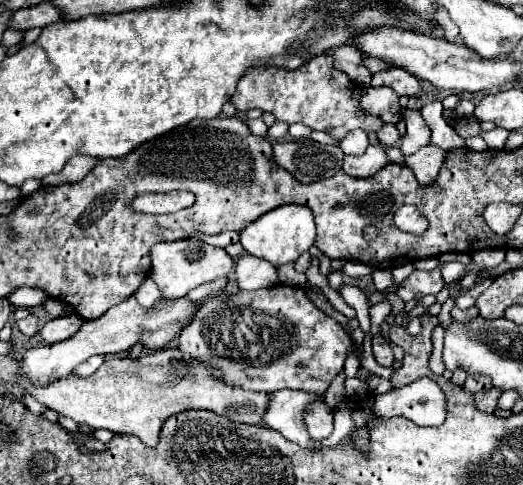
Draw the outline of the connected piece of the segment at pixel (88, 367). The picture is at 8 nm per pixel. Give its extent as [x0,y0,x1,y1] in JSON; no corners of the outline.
[72,356,104,378]

